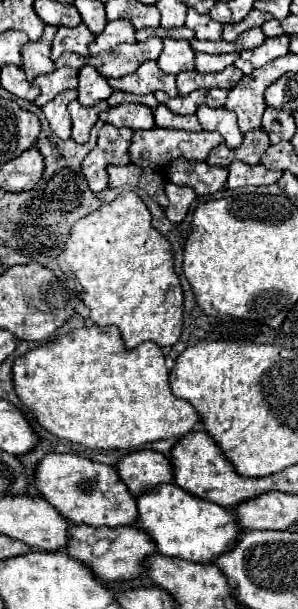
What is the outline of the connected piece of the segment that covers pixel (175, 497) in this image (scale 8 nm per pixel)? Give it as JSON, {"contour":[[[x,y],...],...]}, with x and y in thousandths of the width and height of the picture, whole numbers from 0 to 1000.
{"contour":[[[591,793],[530,796],[523,806],[477,810],[463,816],[463,839],[470,839],[470,849],[463,849],[456,862],[517,885],[530,908],[597,915],[597,918],[624,918],[624,921],[651,921],[651,924],[711,924],[711,921],[725,921],[738,911],[752,911],[765,901],[785,898],[785,892],[799,888],[799,878],[812,872],[812,865],[799,862],[792,846],[779,842],[779,836],[752,836],[752,833],[711,826],[711,823],[651,816],[631,806],[617,806],[611,800],[597,800]]]}

